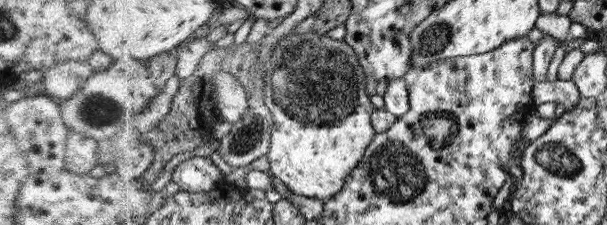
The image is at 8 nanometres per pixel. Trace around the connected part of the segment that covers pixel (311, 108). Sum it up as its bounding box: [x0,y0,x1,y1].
[265,33,376,202]

